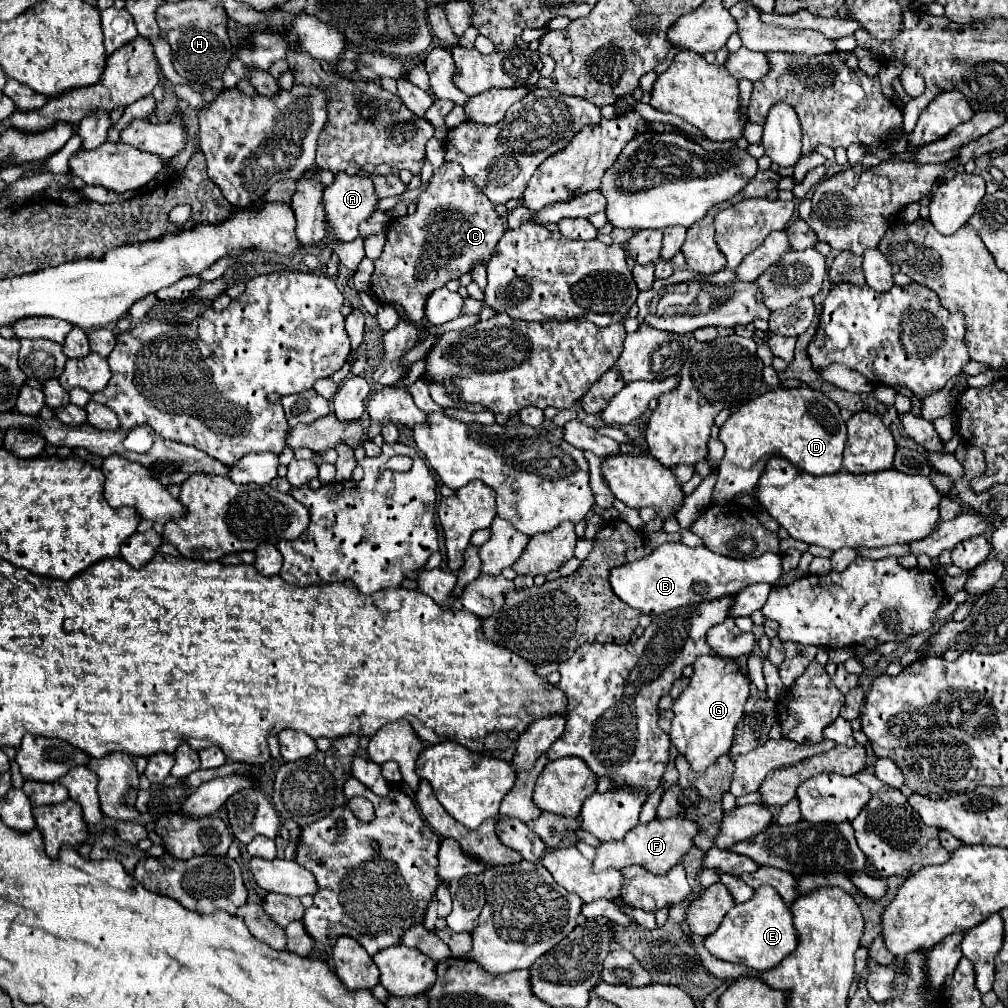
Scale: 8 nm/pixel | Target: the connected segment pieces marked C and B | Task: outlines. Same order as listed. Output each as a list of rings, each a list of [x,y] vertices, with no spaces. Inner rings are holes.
[[[444,162],[436,170],[436,176],[430,180],[426,192],[418,200],[418,210],[412,216],[402,216],[390,224],[390,230],[386,234],[386,244],[382,250],[382,256],[374,262],[376,270],[372,274],[372,292],[378,296],[380,302],[400,302],[406,316],[412,322],[424,320],[424,304],[428,296],[436,290],[446,286],[448,280],[458,280],[462,274],[472,272],[478,264],[488,264],[500,236],[504,234],[504,222],[494,210],[494,204],[476,188],[476,184],[464,176],[460,164]]]
[[[668,542],[658,546],[652,554],[636,562],[626,562],[610,572],[612,592],[630,608],[640,610],[642,614],[664,614],[668,610],[708,602],[718,596],[728,596],[744,590],[756,582],[774,584],[782,576],[782,556],[762,554],[750,560],[734,560],[720,554],[714,554],[706,546],[690,548],[682,542]]]

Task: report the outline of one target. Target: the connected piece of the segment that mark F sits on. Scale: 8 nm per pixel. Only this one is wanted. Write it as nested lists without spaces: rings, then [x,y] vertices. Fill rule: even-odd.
[[[654,818],[648,824],[638,824],[636,828],[632,828],[624,840],[614,840],[614,842],[602,842],[596,848],[596,858],[592,862],[594,872],[602,872],[608,868],[626,868],[630,864],[638,864],[644,866],[648,872],[652,870],[654,874],[664,874],[668,872],[672,866],[676,866],[682,856],[690,850],[690,846],[694,844],[692,838],[698,834],[698,828],[692,820],[684,820],[684,818],[668,818],[668,820],[660,820]]]

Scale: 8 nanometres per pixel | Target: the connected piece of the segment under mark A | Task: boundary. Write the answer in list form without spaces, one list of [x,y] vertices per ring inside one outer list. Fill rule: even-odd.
[[[340,172],[336,174],[334,184],[324,188],[324,202],[326,202],[326,224],[334,228],[334,236],[338,240],[352,242],[354,238],[358,238],[358,224],[374,214],[380,198],[376,196],[374,182],[370,176],[348,176],[346,172]]]

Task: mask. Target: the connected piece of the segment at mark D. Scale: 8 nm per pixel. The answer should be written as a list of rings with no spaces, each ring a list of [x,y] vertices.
[[[808,386],[776,388],[750,400],[728,416],[720,428],[726,454],[718,466],[718,480],[712,492],[712,504],[726,504],[740,492],[754,494],[758,478],[772,456],[784,456],[794,466],[822,476],[836,474],[842,466],[842,454],[847,441],[846,422],[838,406],[822,392]]]

